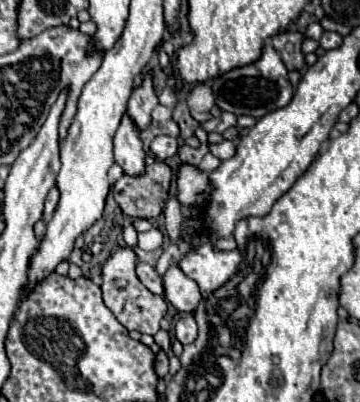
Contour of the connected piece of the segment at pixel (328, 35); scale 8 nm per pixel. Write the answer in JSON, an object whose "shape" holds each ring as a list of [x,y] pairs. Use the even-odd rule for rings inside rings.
{"shape":[[[324,32],[322,38],[320,38],[320,46],[324,50],[332,50],[332,48],[338,48],[342,44],[342,36],[338,32]]]}

